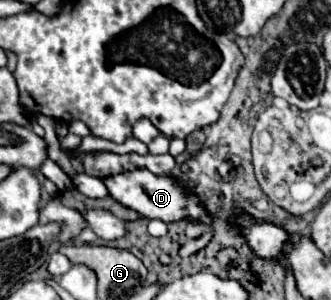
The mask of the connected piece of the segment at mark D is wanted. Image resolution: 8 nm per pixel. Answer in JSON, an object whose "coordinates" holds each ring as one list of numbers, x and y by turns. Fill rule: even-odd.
{"coordinates":[[136,169,132,173,120,173,116,177,108,177,104,179,104,183,108,185,110,195,118,203,138,211,140,215,148,219,160,219,164,223,172,223,182,217,188,217,192,221,200,221,206,225,212,223,212,215,204,209,202,201,196,195,188,195,188,189,180,187,172,177,156,177,154,173,148,173,146,169]]}

